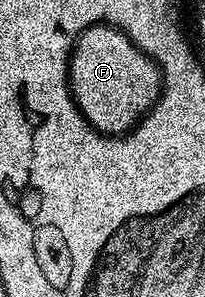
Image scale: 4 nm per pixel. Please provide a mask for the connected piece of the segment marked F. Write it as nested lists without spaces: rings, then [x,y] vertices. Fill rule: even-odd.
[[[107,24],[87,27],[79,35],[68,67],[71,93],[79,111],[105,135],[126,134],[159,99],[163,79],[159,67],[126,34]]]

